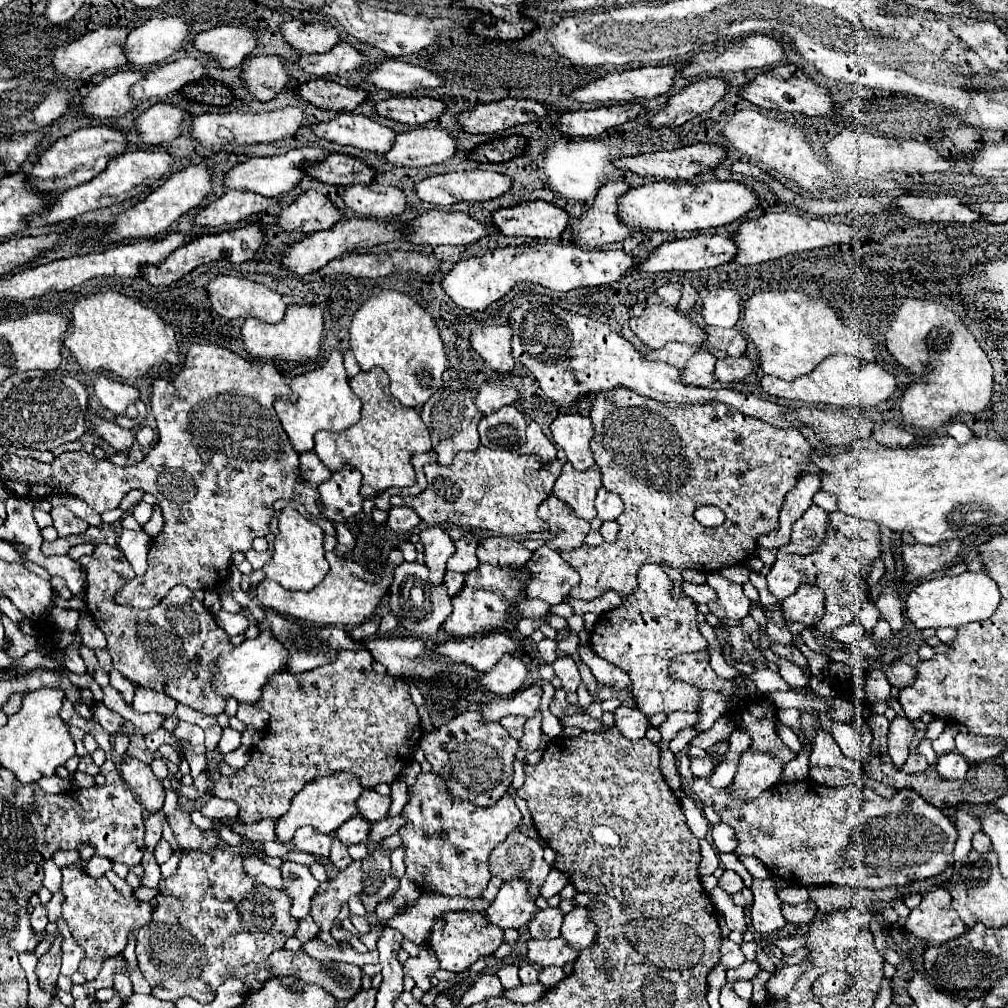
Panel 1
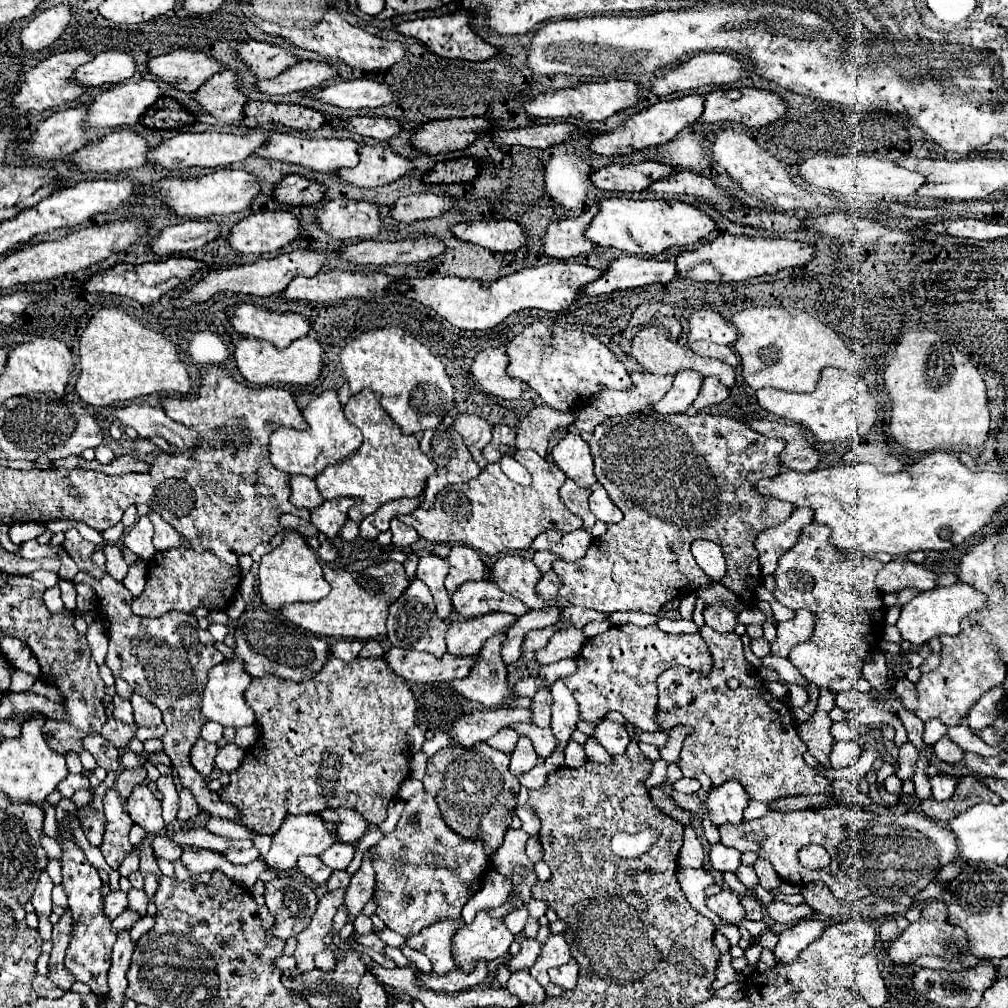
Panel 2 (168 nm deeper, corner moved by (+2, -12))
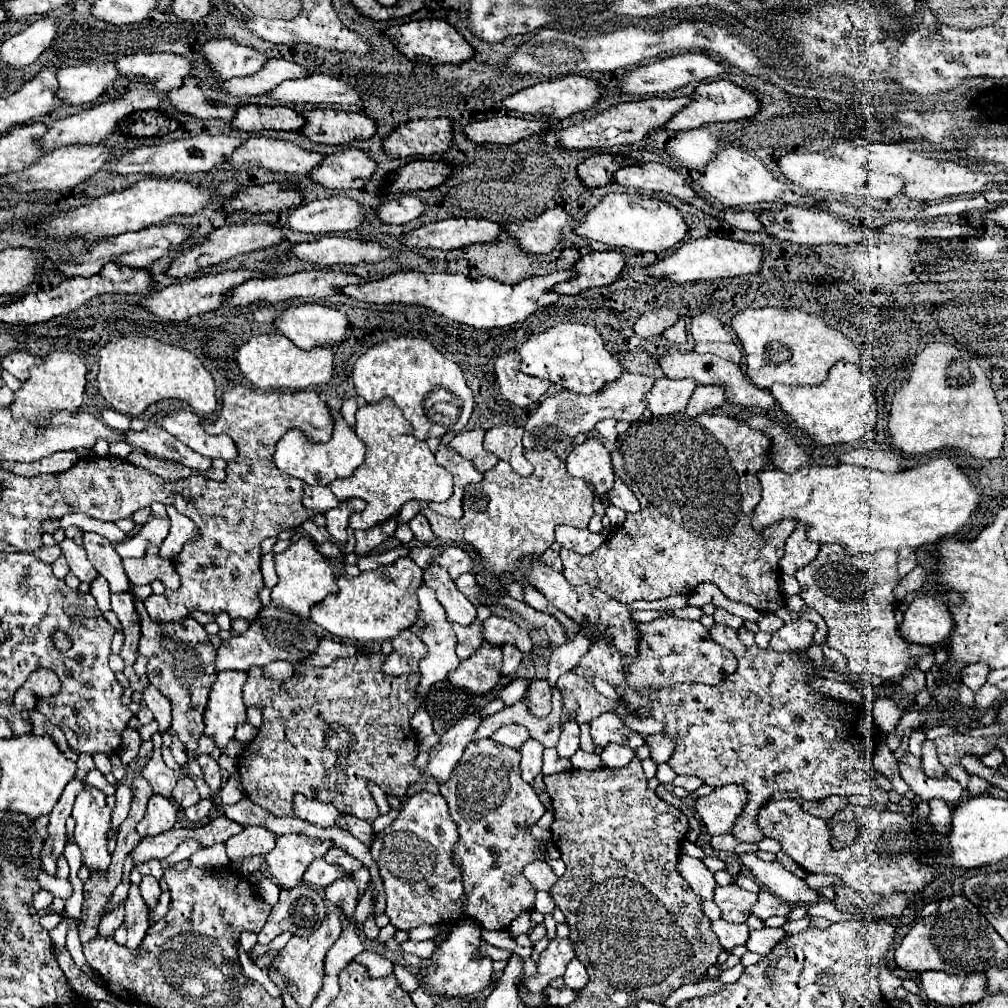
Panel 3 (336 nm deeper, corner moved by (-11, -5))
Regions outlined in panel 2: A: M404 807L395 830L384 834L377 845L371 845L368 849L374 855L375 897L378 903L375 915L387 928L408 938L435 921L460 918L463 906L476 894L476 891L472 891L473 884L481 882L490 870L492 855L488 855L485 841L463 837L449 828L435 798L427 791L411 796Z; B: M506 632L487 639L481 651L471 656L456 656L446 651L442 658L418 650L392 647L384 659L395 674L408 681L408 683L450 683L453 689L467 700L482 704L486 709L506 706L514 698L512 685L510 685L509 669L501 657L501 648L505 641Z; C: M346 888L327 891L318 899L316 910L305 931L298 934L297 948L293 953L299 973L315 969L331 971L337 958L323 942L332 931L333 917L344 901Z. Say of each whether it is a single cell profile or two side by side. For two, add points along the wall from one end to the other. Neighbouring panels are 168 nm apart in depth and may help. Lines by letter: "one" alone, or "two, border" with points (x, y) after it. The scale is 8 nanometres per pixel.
A: one
B: two, border (478, 652), (479, 657), (470, 672), (465, 677), (453, 679), (449, 682)
C: two, border (330, 950), (319, 952), (314, 957), (314, 966), (316, 968)

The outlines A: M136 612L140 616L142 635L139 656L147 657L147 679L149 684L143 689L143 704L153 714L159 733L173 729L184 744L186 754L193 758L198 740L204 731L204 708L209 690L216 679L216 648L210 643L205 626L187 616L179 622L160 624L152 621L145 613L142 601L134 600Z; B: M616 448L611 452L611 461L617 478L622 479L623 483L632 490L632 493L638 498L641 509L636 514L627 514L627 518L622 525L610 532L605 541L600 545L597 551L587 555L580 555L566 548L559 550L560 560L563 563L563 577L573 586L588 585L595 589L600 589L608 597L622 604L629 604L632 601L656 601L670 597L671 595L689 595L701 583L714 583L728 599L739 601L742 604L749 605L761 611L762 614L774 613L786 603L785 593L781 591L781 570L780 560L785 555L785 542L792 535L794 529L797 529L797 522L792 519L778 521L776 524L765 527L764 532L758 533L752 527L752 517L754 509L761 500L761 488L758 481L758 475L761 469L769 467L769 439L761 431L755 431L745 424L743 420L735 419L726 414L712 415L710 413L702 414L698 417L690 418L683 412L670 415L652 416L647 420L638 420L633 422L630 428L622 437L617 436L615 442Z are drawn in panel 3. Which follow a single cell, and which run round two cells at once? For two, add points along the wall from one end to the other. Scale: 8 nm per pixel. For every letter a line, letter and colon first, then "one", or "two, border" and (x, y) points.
A: two, border (149, 684), (153, 684), (168, 700), (171, 706), (171, 727)
B: one

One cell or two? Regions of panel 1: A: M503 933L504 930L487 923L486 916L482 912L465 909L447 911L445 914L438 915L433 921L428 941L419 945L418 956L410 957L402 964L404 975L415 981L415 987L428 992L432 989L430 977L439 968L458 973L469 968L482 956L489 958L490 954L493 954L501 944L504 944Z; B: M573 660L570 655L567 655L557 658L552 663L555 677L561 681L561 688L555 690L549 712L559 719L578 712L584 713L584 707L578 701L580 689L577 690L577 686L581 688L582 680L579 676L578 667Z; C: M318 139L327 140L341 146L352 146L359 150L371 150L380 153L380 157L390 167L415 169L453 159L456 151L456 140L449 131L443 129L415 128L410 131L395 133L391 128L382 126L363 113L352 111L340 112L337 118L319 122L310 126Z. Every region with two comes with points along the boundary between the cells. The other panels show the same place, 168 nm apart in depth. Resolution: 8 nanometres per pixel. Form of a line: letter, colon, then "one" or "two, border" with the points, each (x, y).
A: two, border (427, 942), (428, 947), (436, 955), (440, 967)
B: two, border (561, 686), (565, 693), (565, 700), (579, 711)
C: two, border (396, 133), (391, 146), (380, 153)

